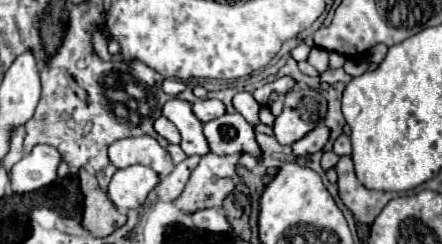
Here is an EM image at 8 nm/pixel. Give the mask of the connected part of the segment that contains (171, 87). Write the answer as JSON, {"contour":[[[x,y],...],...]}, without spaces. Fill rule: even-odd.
{"contour":[[[164,80],[162,90],[164,90],[166,94],[170,94],[170,96],[178,96],[180,92],[186,90],[186,84],[180,82],[180,80]]]}

